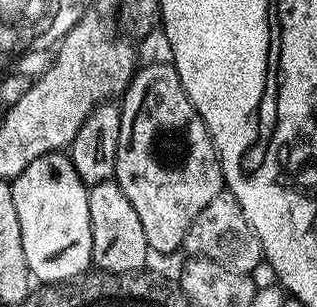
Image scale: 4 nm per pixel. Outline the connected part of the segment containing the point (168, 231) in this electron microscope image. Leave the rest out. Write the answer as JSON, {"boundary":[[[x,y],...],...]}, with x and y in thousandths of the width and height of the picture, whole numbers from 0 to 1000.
{"boundary":[[[524,205],[448,212],[382,316],[382,450],[356,577],[420,658],[479,824],[562,824],[609,710],[710,612],[659,423],[596,332],[549,205]]]}

